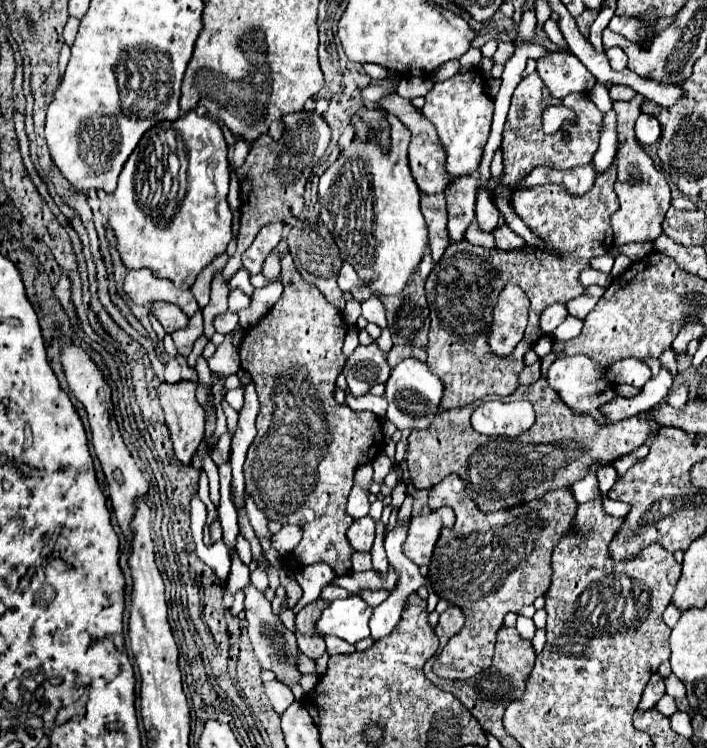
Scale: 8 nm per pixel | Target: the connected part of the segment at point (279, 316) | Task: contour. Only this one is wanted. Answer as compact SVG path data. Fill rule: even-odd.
M286 255L280 265L280 279L284 281L282 297L254 327L244 331L244 341L238 347L242 369L252 375L262 405L256 419L258 435L252 441L244 463L246 493L258 501L258 509L268 519L302 527L304 537L302 543L292 551L294 561L300 565L324 561L338 575L346 575L352 567L354 553L346 537L346 531L354 521L346 513L348 493L352 489L356 467L372 463L372 459L382 453L384 435L380 421L372 411L352 411L348 405L338 405L332 397L336 377L346 363L346 357L342 355L342 343L348 333L348 325L344 323L340 311L328 303L316 287L302 279L292 255Z

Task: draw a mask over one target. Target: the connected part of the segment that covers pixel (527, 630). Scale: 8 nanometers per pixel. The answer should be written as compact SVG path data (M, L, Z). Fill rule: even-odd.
M518 615L516 629L518 629L518 633L522 635L522 639L532 639L532 637L534 637L534 631L536 631L532 617L524 617L524 615Z

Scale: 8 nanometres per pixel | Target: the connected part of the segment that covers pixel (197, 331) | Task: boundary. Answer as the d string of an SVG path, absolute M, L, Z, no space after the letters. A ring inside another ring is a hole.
M196 311L192 317L190 317L190 325L186 329L178 329L172 333L172 339L174 339L174 345L178 349L180 355L188 357L190 351L192 351L192 345L194 341L202 335L202 311Z

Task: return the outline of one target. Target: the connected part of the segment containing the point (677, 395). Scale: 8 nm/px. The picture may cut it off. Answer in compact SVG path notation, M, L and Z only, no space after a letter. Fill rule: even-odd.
M684 385L674 387L674 389L672 389L672 393L668 395L668 405L676 407L676 409L684 407L684 405L686 405L686 401L688 401L688 389L686 389Z

